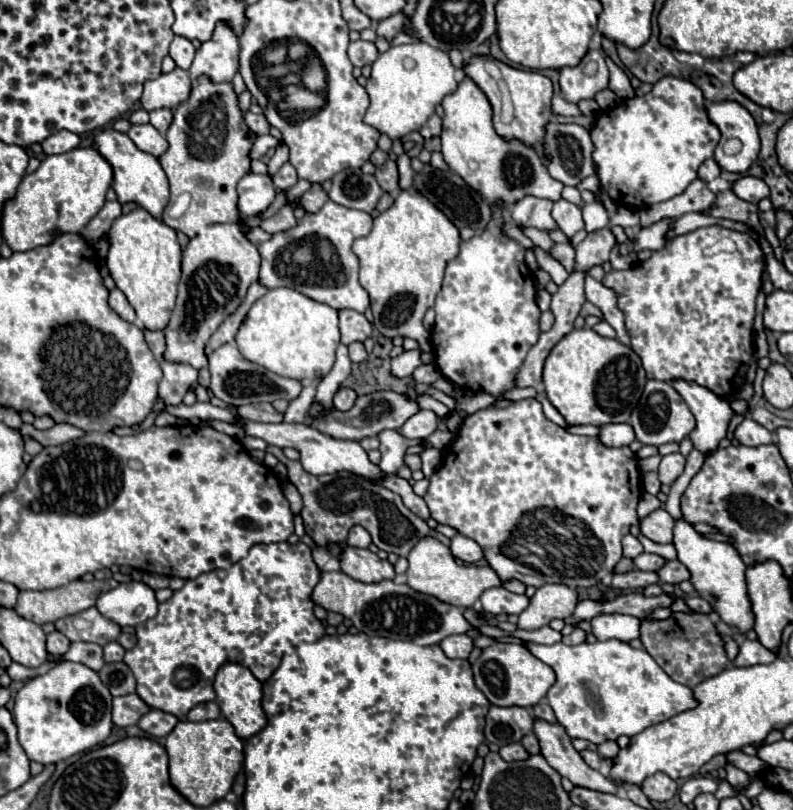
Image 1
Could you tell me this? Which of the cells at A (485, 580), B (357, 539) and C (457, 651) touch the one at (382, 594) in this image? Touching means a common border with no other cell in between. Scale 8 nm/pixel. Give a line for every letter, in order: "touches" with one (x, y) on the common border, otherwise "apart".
A: touches (433, 595)
B: apart
C: touches (451, 635)

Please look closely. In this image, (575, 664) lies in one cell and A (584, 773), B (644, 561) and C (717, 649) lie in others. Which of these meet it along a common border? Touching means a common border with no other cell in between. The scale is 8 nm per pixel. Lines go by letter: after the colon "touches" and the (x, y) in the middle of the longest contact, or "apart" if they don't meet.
A: touches (565, 729)
B: apart
C: touches (665, 671)

